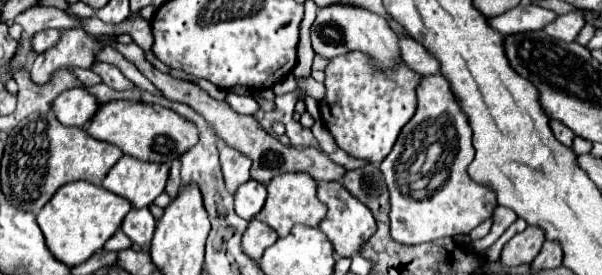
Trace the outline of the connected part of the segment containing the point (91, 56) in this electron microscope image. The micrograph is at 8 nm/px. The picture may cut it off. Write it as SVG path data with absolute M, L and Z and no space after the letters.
M81 28L65 30L53 48L35 58L29 70L31 82L43 86L61 68L91 68L95 62L95 52L101 46L103 44L95 36L87 34Z

